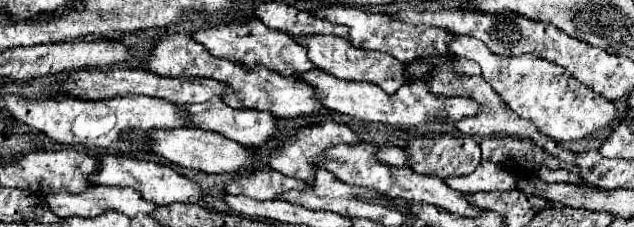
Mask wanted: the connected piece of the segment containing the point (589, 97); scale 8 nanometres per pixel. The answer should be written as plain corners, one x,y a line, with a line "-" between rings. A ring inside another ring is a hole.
454,36
452,42
448,42
448,50
456,56
464,56
468,60
476,60
482,66
482,78
498,92
498,96
524,120
530,120
544,136
556,138
560,142
572,142
572,140
580,140
586,138
588,134
596,132
598,128
604,128
612,122
612,118
616,116
616,108
612,102
608,102
606,98
594,94
590,88
586,88
584,84
580,84
572,74
568,74
564,68
550,64
542,58
536,58
532,54
524,54
524,56
496,56
492,54
484,42
472,38
472,36

